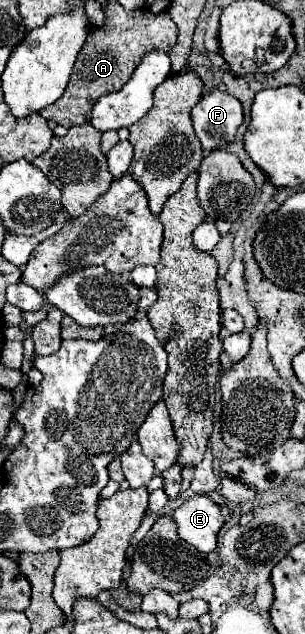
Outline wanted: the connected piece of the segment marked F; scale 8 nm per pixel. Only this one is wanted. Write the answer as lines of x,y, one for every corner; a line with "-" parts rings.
214,89
192,109
192,123
204,153
224,149
234,141
238,127
244,123
242,105
230,93

